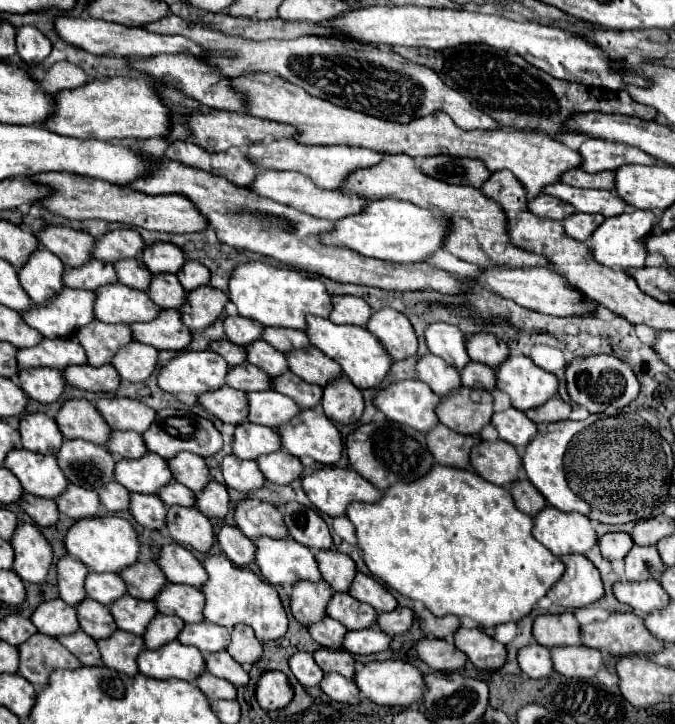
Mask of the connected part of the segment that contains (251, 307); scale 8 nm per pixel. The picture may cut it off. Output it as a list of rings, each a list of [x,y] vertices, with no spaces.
[[[243,261],[231,271],[229,299],[241,317],[255,319],[265,327],[303,329],[307,327],[305,315],[329,317],[331,313],[331,295],[327,293],[323,281],[315,277],[303,277],[293,269],[275,267],[261,261]]]

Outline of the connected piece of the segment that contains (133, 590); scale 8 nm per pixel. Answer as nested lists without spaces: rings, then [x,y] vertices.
[[[137,561],[131,567],[121,569],[119,575],[127,585],[127,593],[135,599],[153,599],[155,593],[159,593],[159,589],[167,585],[167,579],[163,579],[163,573],[153,561]]]

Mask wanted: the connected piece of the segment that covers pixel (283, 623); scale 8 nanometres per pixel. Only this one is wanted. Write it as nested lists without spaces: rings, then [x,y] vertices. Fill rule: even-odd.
[[[207,555],[203,561],[203,567],[209,575],[207,583],[199,587],[199,591],[205,595],[205,607],[203,617],[215,625],[233,627],[233,625],[249,625],[255,631],[255,637],[259,641],[271,641],[287,631],[287,613],[281,605],[281,599],[275,591],[275,587],[263,583],[259,575],[253,577],[253,571],[241,569],[233,565],[223,555]],[[249,573],[249,575],[247,575]]]

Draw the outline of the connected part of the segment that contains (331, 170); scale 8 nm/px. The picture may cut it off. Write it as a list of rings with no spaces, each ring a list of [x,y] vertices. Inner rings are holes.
[[[279,139],[271,141],[267,145],[255,143],[255,147],[247,149],[247,155],[251,163],[255,163],[259,169],[281,169],[281,171],[299,171],[315,181],[315,185],[323,189],[341,189],[347,177],[363,167],[373,167],[381,163],[385,157],[383,153],[361,149],[361,147],[345,147],[345,145],[333,145],[333,147],[311,147],[297,143],[295,139]]]

